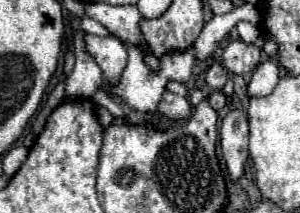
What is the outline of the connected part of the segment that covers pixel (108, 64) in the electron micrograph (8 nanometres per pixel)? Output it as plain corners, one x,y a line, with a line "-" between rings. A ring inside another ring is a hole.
86,35
86,51
94,57
98,67
102,69
104,83
108,83
108,85
118,83
118,79
126,67
124,43
114,35
108,35
108,37

